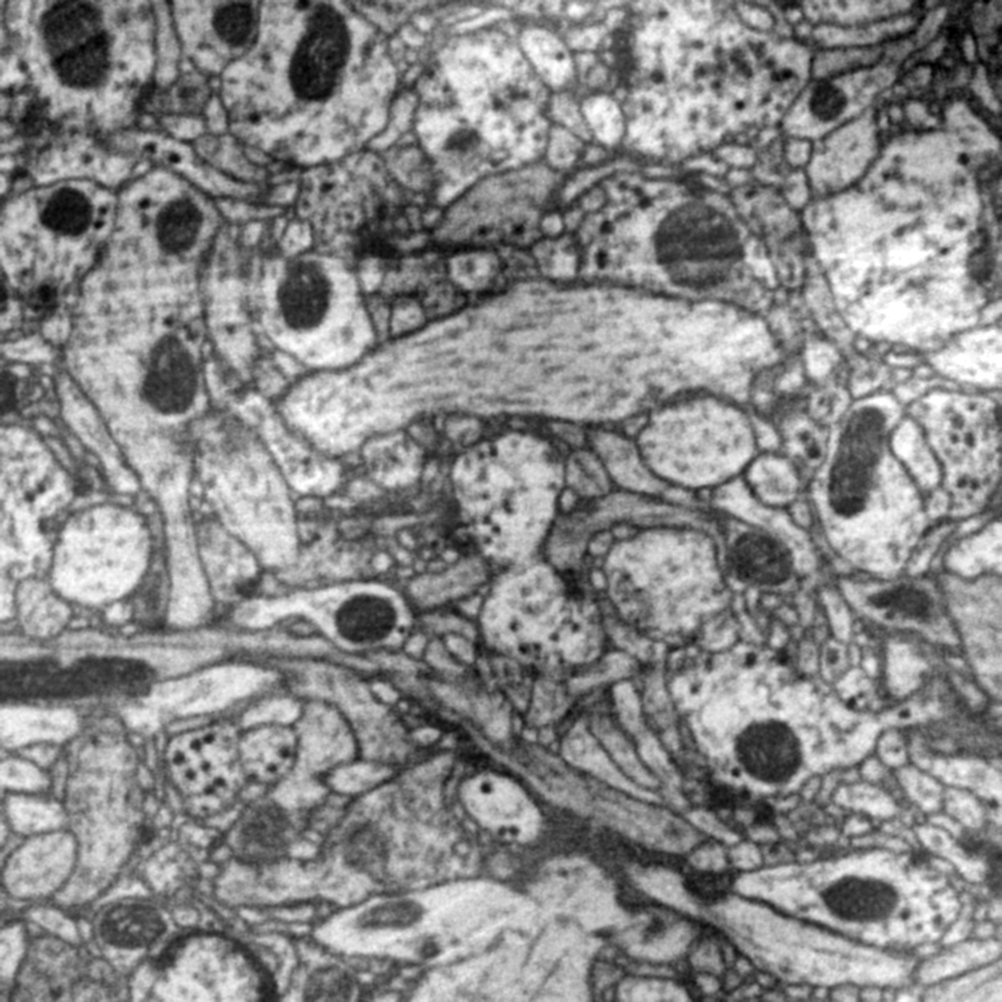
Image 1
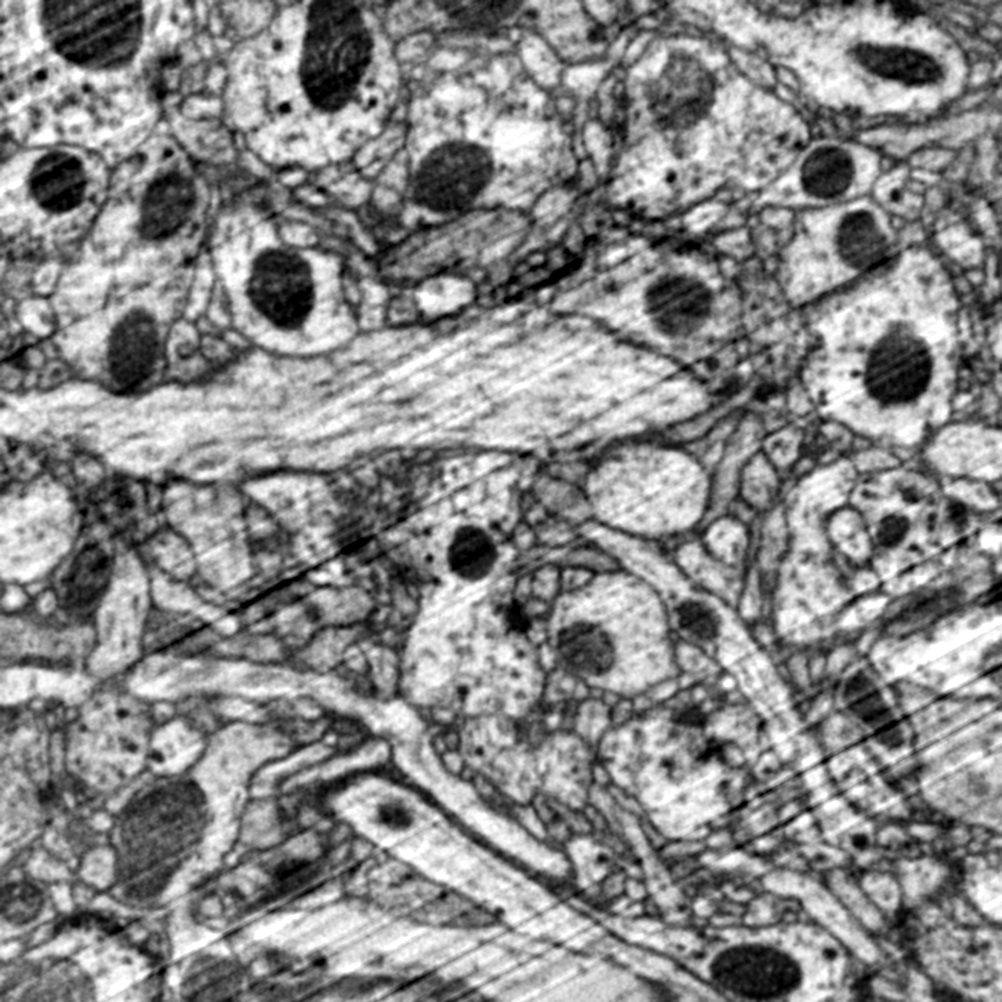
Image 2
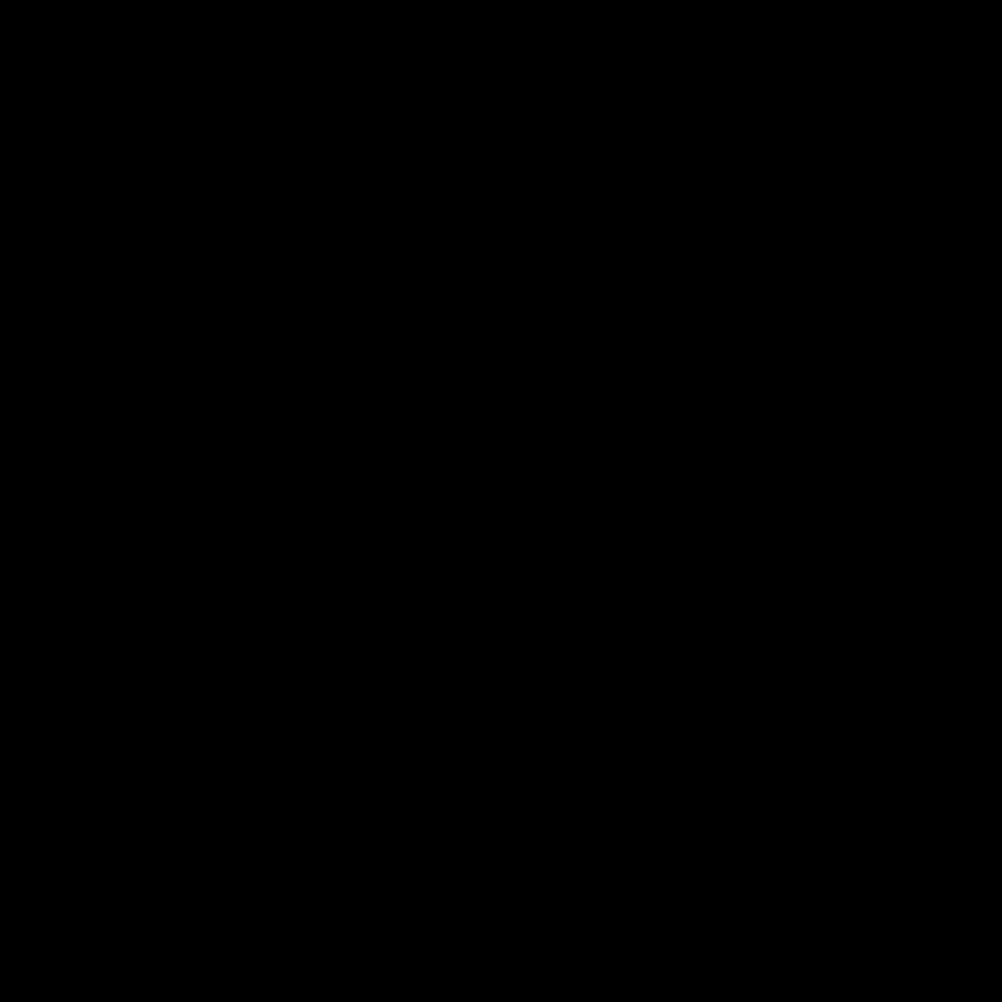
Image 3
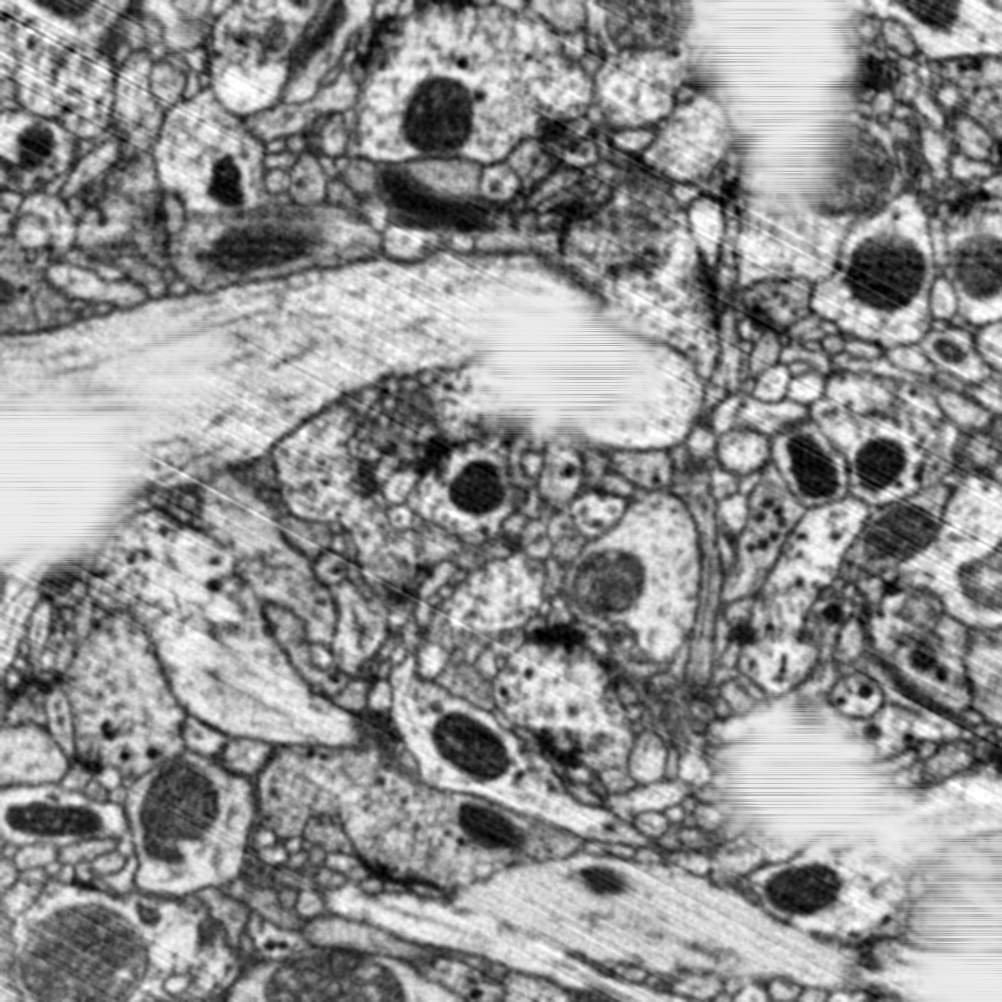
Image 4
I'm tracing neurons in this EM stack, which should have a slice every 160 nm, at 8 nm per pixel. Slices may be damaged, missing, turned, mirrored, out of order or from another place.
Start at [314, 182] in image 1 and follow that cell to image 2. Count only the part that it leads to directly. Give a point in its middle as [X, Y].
[342, 181]

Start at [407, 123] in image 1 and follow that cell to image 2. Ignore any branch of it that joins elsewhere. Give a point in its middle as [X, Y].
[369, 158]

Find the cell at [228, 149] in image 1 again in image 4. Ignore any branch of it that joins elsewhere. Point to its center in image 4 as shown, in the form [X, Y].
[167, 83]

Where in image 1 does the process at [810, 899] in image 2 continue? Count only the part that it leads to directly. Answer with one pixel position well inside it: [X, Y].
[861, 798]

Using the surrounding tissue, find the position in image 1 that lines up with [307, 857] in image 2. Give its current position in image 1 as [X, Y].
[408, 844]

